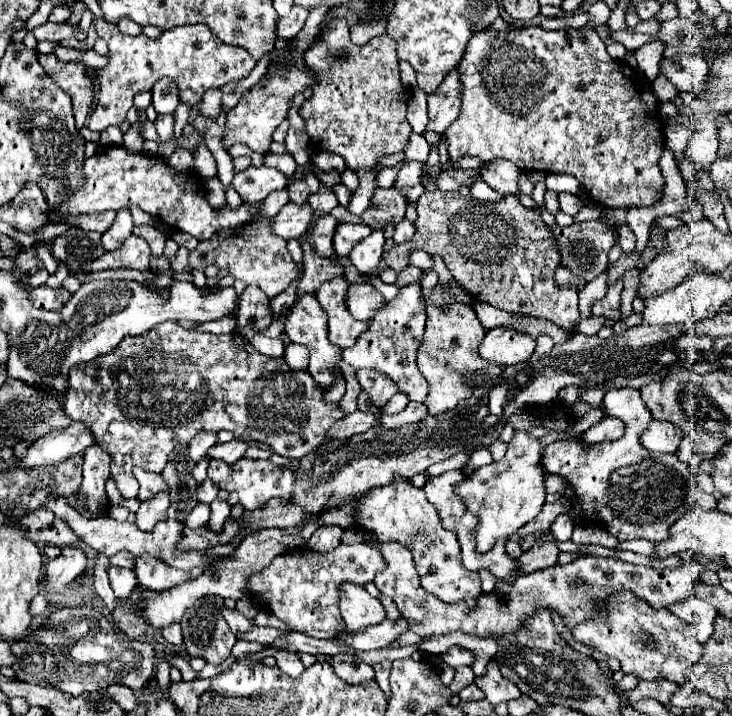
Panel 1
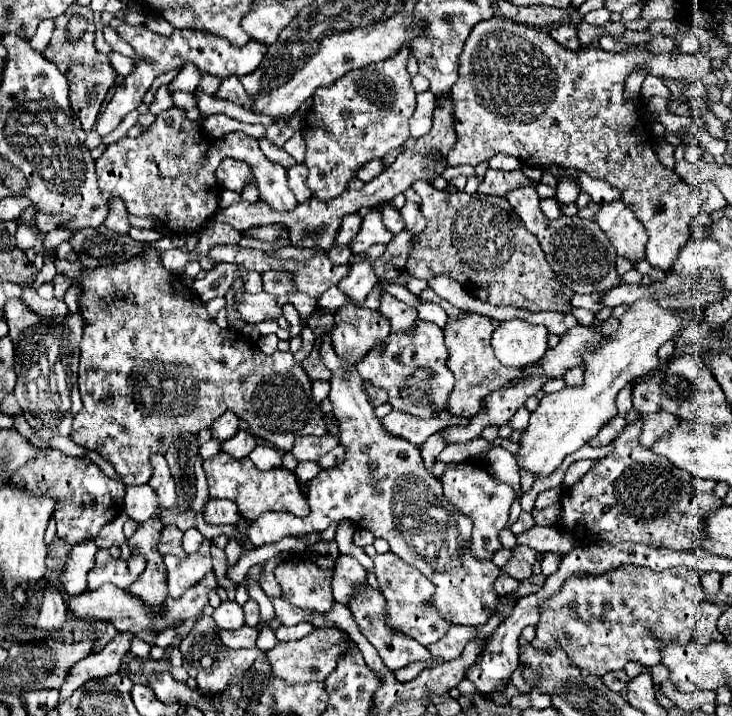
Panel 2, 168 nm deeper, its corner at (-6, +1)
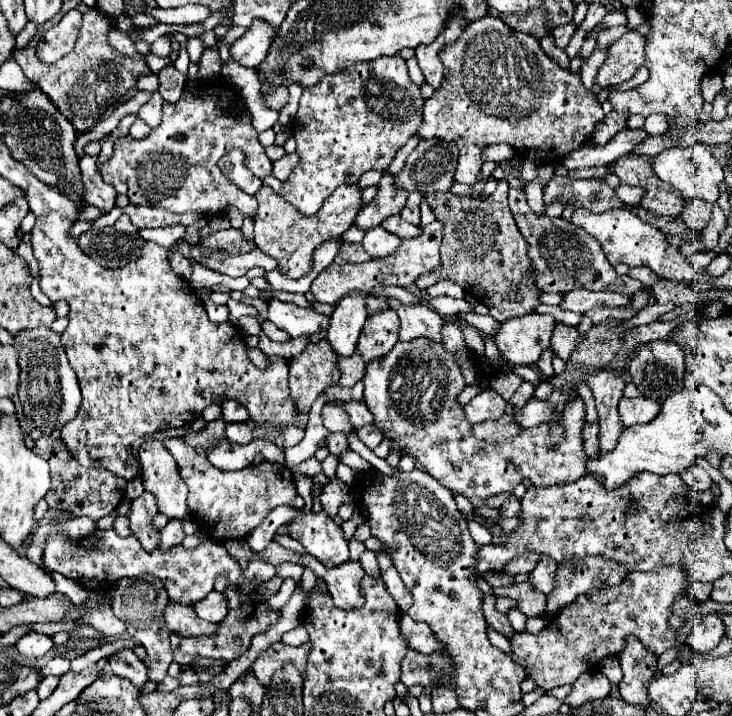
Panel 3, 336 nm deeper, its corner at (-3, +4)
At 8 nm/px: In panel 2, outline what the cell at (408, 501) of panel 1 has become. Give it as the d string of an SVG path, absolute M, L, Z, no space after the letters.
M326 339L320 347L320 357L326 363L326 367L332 371L332 391L330 391L330 401L334 405L334 415L340 421L340 443L346 447L346 459L340 465L334 465L330 469L322 469L310 483L308 489L308 503L310 503L310 515L308 517L296 517L290 513L280 513L280 511L268 511L262 513L256 521L250 523L248 529L248 539L254 545L268 545L276 543L288 535L298 535L298 533L312 533L312 531L324 531L332 521L354 521L356 525L368 529L374 533L374 537L386 539L390 545L390 551L408 565L414 565L424 577L428 577L436 591L430 597L430 605L438 609L438 613L450 621L452 625L484 625L494 613L496 613L496 603L498 595L494 591L494 581L500 575L500 569L492 561L476 561L472 557L472 551L468 549L470 535L472 535L472 519L464 517L442 493L442 485L438 479L430 477L424 461L420 457L420 449L412 445L410 441L404 441L400 437L394 437L382 429L380 419L374 415L374 407L370 405L366 393L362 391L362 377L358 371L350 373L350 377L344 377L344 365L346 361L336 357L332 351L330 339Z

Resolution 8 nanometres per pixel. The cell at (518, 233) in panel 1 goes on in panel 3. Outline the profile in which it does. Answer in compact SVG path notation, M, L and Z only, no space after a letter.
M501 180L495 194L487 198L457 196L453 192L427 194L429 206L443 224L443 242L439 250L441 264L415 280L419 290L425 290L439 280L455 280L467 294L481 300L499 322L531 314L535 306L541 304L541 290L535 286L533 266L527 256L529 244L515 226L513 214L507 206L507 188L507 180Z

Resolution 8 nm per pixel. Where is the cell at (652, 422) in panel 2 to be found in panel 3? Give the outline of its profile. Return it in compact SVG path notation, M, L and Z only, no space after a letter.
M621 398L619 400L619 414L625 428L651 422L659 414L659 410L661 410L661 404L647 398Z

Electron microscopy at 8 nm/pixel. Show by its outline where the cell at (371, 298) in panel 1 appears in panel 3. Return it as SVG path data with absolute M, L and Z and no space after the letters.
M389 298L389 308L397 312L401 326L399 326L399 340L413 340L413 338L431 338L435 342L441 340L441 326L443 318L431 310L427 304L403 304L397 298Z

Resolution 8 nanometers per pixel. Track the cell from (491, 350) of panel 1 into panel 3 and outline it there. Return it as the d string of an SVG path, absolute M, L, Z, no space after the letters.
M531 312L521 318L509 318L495 334L495 344L509 364L529 366L551 346L553 326L555 320L549 314Z

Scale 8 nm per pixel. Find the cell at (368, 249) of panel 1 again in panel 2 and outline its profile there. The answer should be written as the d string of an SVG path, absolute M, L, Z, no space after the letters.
M360 261L360 263L350 265L348 277L344 277L344 281L340 281L338 289L350 299L352 305L362 307L362 303L366 301L366 295L372 291L372 287L376 283L378 283L378 279L372 271L372 263Z

